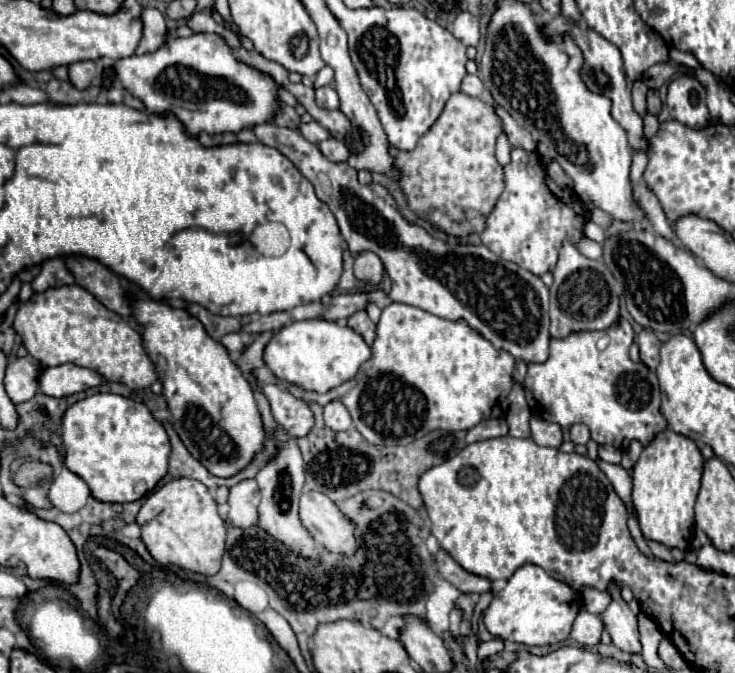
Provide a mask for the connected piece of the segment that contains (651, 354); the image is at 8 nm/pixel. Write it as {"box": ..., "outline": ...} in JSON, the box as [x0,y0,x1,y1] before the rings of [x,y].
{"box":[637,329,661,371],"outline":[[[643,329],[637,335],[637,345],[639,345],[641,361],[653,371],[659,365],[659,347],[661,347],[661,341],[653,335],[653,331]]]}

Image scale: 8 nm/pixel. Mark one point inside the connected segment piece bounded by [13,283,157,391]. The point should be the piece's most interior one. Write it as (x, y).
(67, 324)

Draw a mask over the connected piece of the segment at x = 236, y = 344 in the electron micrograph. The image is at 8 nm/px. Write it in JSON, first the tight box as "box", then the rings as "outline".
{"box":[221,333,243,353],"outline":[[[227,333],[227,335],[223,335],[221,337],[221,343],[227,347],[227,351],[231,351],[231,353],[239,353],[239,351],[243,351],[243,341],[241,341],[241,335],[239,333]]]}

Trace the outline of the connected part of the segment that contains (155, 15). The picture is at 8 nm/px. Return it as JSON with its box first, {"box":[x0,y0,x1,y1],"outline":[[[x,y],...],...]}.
{"box":[137,9,167,55],"outline":[[[143,9],[143,39],[137,47],[137,55],[153,53],[155,49],[163,47],[167,43],[167,27],[165,27],[165,17],[157,9]]]}

